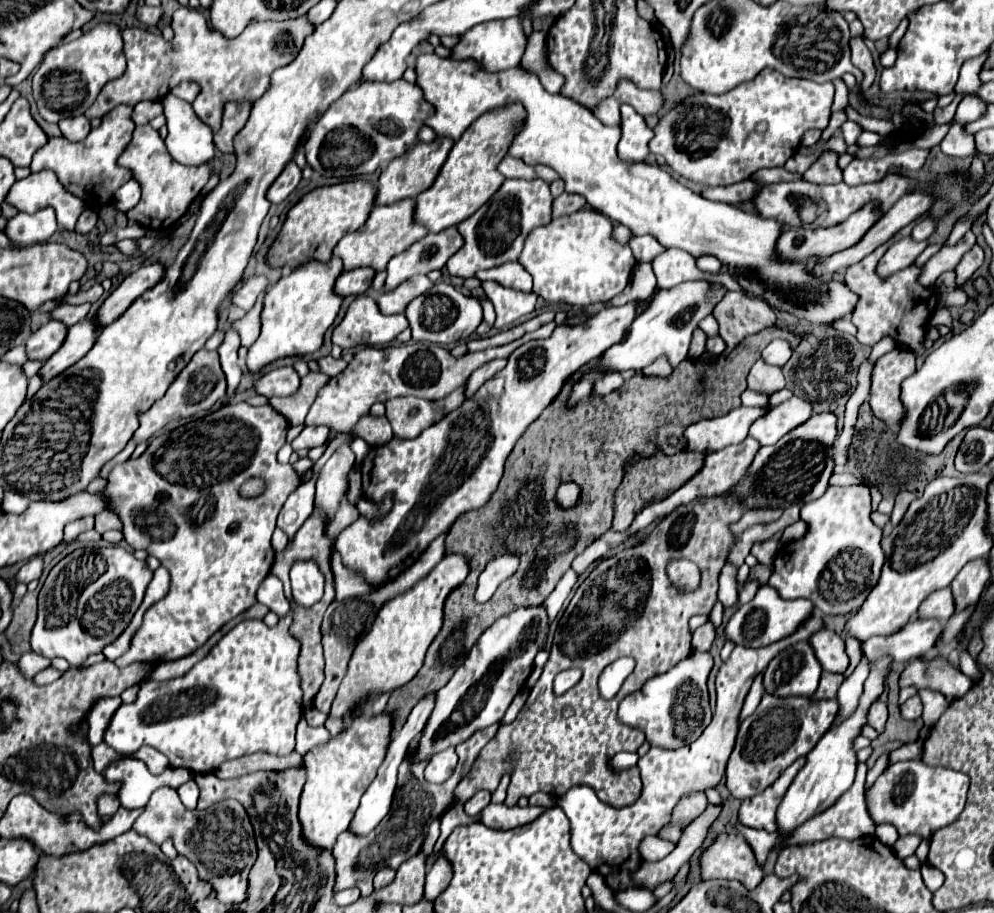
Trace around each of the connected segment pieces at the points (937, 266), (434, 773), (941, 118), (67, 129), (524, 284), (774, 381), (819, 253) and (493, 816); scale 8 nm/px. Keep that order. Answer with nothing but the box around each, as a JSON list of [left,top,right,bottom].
[[918,231,976,287],[424,749,458,783],[933,95,964,124],[58,115,90,141],[476,263,532,291],[747,359,785,394],[776,203,878,261],[480,803,544,829]]

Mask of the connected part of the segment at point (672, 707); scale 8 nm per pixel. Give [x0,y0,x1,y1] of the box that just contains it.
[618,651,712,749]

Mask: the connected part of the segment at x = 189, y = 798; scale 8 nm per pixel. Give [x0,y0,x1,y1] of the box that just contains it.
[178,781,200,809]

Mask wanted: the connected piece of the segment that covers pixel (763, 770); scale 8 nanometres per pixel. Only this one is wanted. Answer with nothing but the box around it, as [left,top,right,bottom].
[726,695,838,799]

